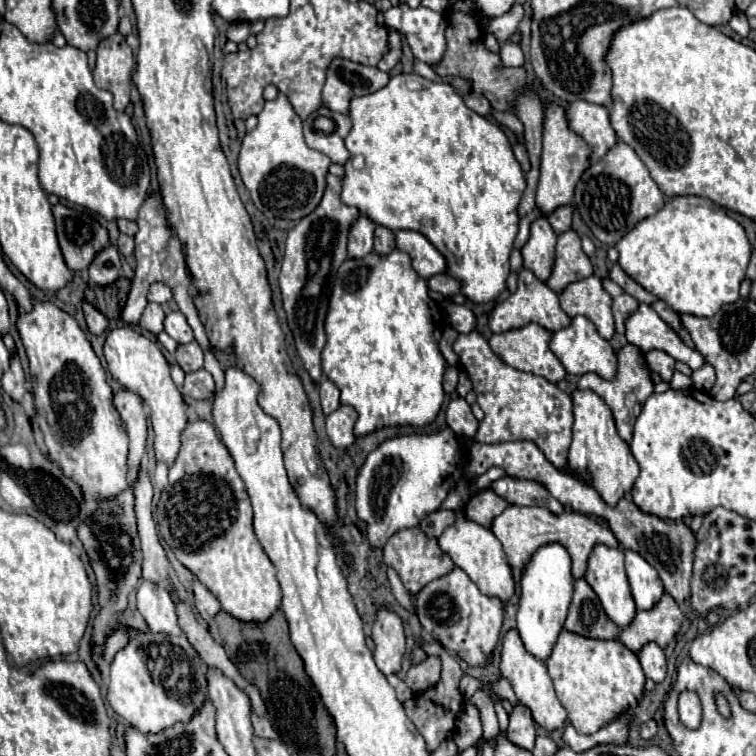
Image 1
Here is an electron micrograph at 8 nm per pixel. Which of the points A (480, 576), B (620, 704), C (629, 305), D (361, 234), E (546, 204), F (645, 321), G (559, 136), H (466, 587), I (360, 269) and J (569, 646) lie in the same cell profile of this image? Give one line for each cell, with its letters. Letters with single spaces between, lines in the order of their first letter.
A
B J
C
D
E G
F
H
I

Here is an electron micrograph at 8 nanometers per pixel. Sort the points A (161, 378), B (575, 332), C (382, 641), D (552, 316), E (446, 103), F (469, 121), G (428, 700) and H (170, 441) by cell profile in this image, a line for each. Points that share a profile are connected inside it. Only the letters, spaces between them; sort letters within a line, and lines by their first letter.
A H
B
C
D
E F
G

